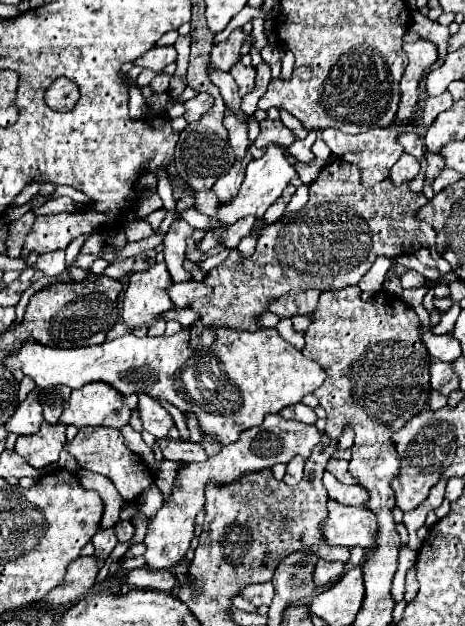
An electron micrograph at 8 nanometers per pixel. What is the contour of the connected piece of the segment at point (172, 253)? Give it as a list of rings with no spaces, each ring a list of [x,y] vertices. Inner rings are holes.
[[[177,219],[171,229],[165,235],[165,265],[167,271],[171,275],[171,281],[187,281],[191,277],[189,271],[183,269],[183,261],[185,261],[185,239],[193,233],[193,227],[181,219]]]

